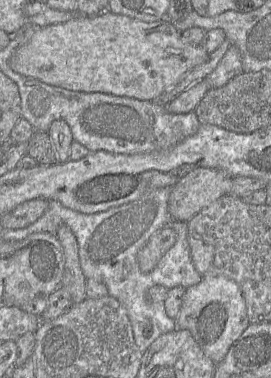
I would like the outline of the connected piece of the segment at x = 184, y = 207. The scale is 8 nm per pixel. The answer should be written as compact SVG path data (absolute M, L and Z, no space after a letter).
M196 168L172 188L168 210L173 221L188 222L201 209L228 194L233 177L214 168Z

